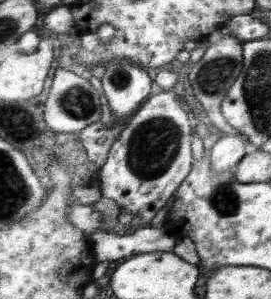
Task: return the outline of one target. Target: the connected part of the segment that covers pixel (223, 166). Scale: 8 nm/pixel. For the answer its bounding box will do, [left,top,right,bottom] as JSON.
[210,134,247,172]

